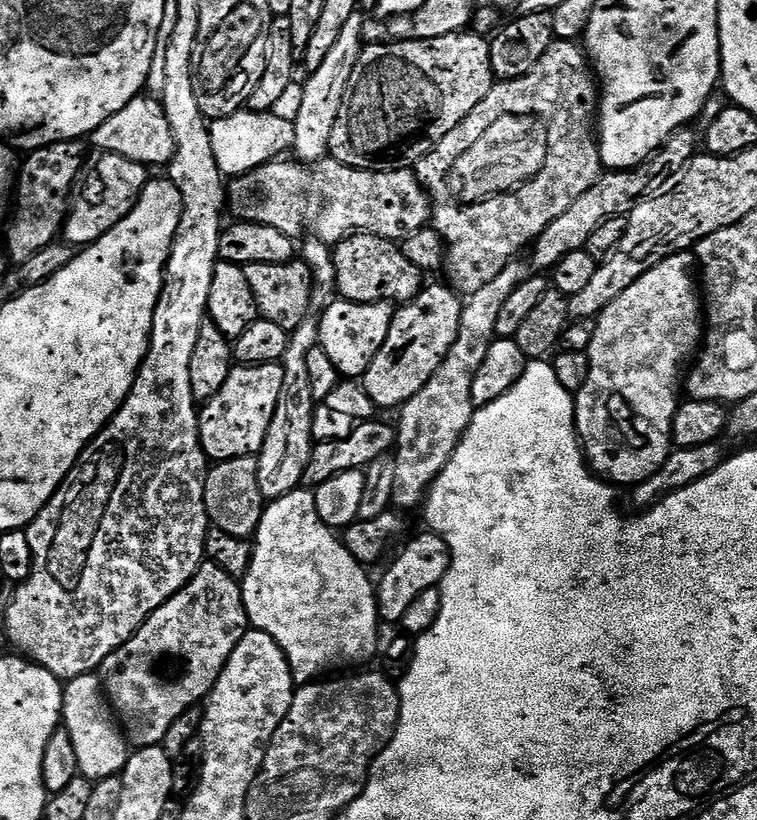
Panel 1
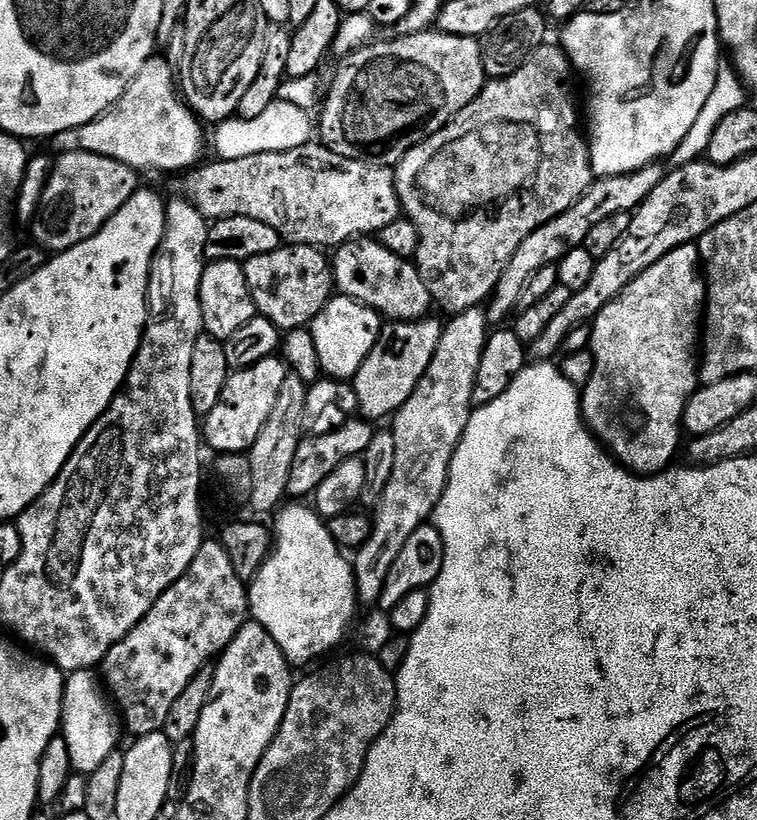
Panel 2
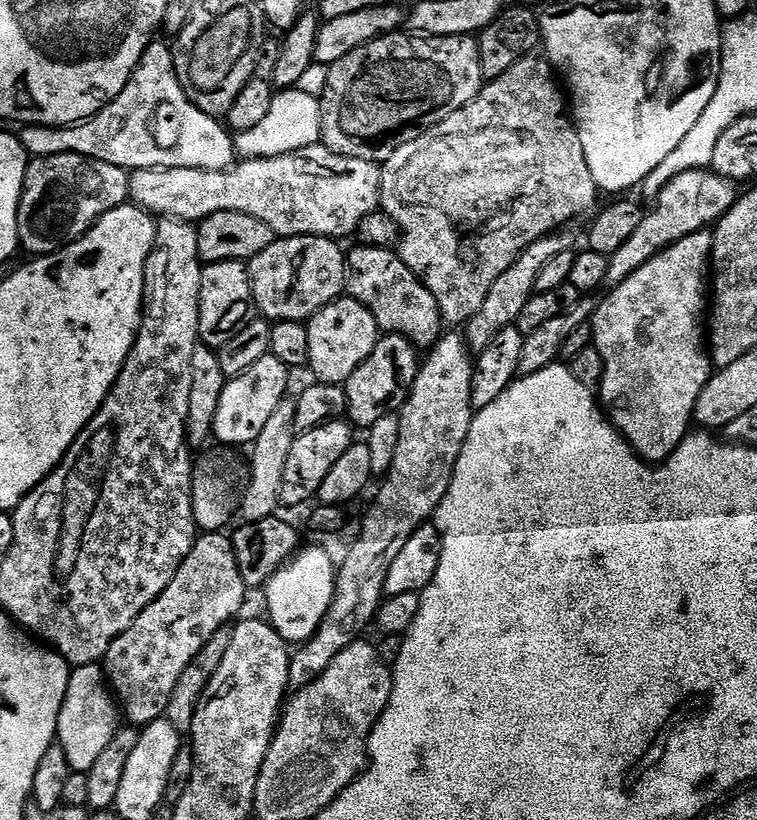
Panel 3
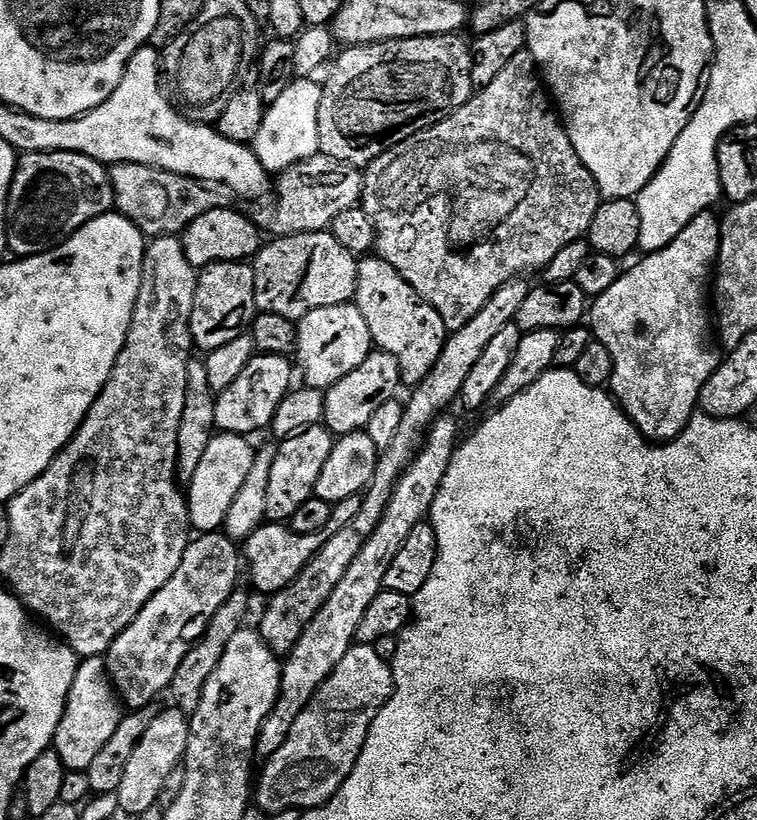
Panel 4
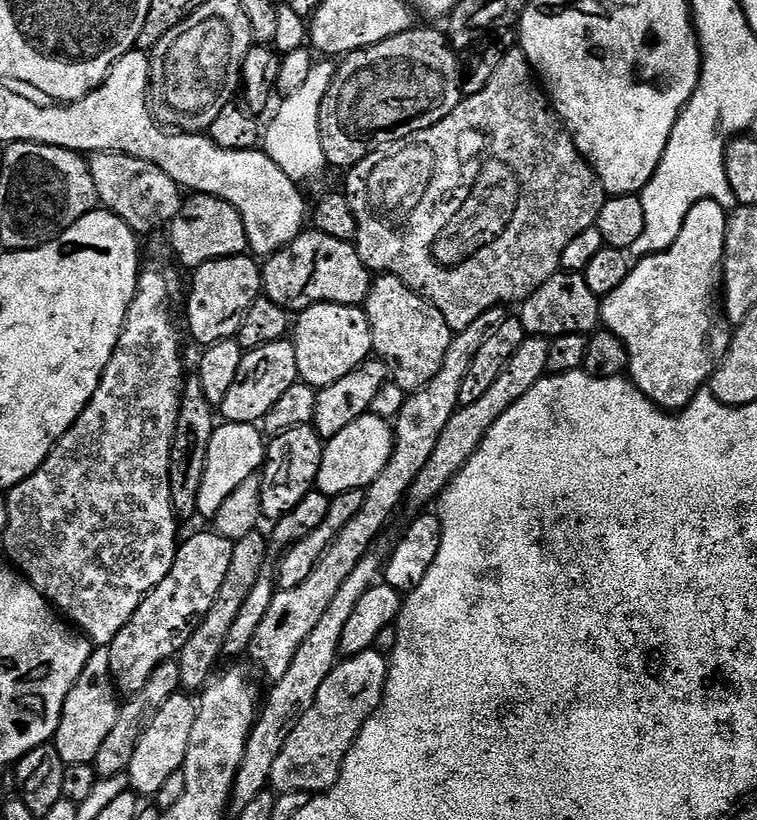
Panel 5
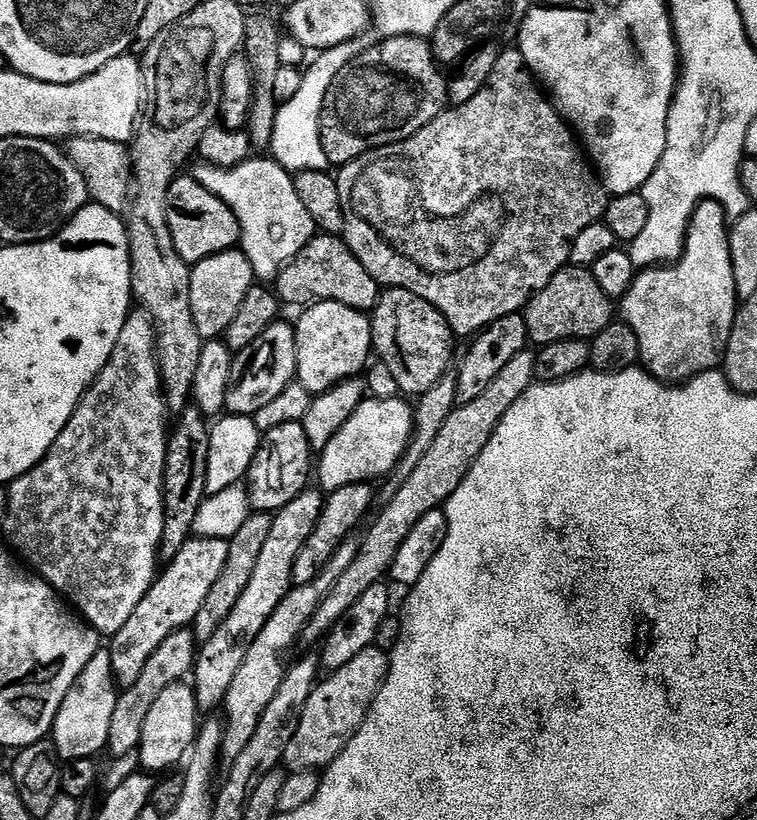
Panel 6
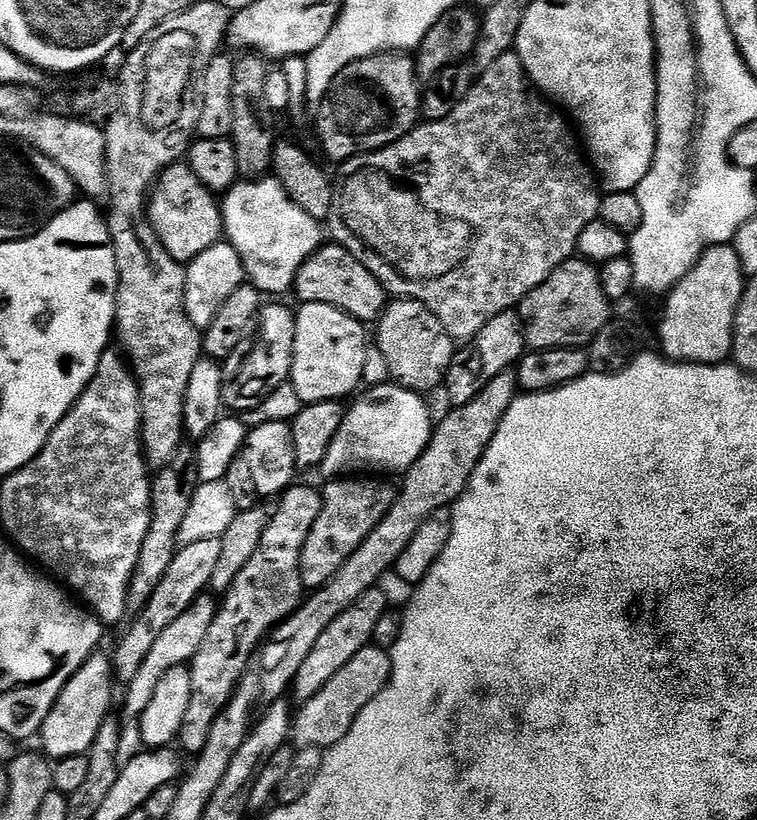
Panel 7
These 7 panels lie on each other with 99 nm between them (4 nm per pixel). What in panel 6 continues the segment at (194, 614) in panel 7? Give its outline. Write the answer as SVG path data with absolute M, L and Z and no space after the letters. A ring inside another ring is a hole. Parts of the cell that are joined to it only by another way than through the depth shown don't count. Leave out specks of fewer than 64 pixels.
M191 627L180 628L174 634L170 634L142 669L138 682L134 686L123 689L117 695L114 715L110 717L110 734L108 735L108 747L106 749L109 757L131 756L139 749L142 738L142 726L146 726L146 714L150 714L150 706L158 699L158 694L166 690L166 686L179 684L185 679L184 676L193 671L198 655L198 641Z

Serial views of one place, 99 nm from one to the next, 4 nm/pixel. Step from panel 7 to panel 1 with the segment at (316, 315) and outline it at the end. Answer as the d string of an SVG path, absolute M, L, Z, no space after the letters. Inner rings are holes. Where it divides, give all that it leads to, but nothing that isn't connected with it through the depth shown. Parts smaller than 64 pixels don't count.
M336 298L319 313L320 338L318 347L326 350L330 362L334 362L341 377L363 377L370 362L374 362L374 354L378 354L378 350L382 350L382 342L386 342L386 334L390 334L393 311L393 305L388 302L356 304L353 300Z

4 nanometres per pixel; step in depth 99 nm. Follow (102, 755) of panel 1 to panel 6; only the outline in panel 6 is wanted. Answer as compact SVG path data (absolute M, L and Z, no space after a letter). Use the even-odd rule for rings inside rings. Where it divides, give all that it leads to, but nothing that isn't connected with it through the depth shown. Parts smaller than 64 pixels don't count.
M101 646L94 654L94 658L86 662L82 674L76 679L74 686L70 686L62 706L56 711L56 721L52 724L50 740L56 743L54 752L61 761L73 760L76 756L95 757L96 752L103 753L107 749L110 717L114 715L117 695L110 654L107 647Z

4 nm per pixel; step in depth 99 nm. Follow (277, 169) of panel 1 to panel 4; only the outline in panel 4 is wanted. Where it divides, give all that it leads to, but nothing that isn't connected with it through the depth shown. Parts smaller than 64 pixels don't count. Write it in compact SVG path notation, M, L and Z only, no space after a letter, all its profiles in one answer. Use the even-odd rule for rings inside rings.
M317 154L290 166L279 173L274 184L276 208L264 212L263 227L272 231L273 237L297 236L307 232L322 232L331 229L332 223L344 210L350 210L361 203L364 195L364 174L361 169ZM114 164L111 165L110 175L112 177L112 198L115 211L121 216L132 220L134 226L138 226L145 237L155 238L158 236L174 236L183 233L185 228L198 218L198 214L206 214L206 210L217 207L218 200L209 185L190 178L179 176L173 172L167 172L161 168L151 168L141 164Z

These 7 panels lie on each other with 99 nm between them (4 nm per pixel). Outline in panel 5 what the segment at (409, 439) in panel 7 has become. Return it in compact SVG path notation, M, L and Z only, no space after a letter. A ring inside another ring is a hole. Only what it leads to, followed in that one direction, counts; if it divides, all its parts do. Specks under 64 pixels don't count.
M369 414L354 418L346 430L334 434L334 438L325 443L316 488L329 498L350 490L367 488L370 482L374 482L374 478L378 478L378 474L382 474L382 466L390 462L393 431L393 425L381 416Z

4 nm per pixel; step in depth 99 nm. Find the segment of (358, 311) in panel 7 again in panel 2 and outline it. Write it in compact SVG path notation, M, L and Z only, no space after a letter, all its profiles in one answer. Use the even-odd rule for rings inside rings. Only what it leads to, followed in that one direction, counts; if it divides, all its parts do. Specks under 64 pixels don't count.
M285 243L270 254L258 254L258 258L243 261L243 266L246 286L250 286L250 298L254 298L257 313L281 330L311 325L312 319L334 295L329 257L308 244Z

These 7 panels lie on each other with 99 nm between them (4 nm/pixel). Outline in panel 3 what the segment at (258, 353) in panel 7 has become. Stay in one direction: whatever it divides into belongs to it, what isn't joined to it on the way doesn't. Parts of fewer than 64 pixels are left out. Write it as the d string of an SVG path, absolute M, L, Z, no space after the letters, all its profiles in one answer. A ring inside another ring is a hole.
M269 354L258 358L250 370L231 377L225 383L222 398L218 401L218 414L214 414L213 437L224 444L255 444L270 414L274 414L274 410L278 410L280 403L289 395L288 376L290 370L287 366Z

